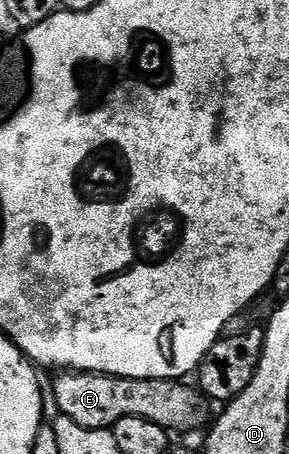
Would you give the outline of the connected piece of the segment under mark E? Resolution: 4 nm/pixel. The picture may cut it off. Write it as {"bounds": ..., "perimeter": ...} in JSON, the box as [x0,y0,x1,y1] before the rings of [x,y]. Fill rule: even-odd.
{"bounds":[55,370,209,431],"perimeter":[[[68,370],[66,373],[59,373],[55,379],[55,403],[59,406],[57,409],[59,415],[69,417],[69,421],[77,421],[77,425],[85,425],[85,429],[110,429],[115,426],[117,421],[121,421],[121,417],[145,417],[149,421],[153,421],[157,425],[175,431],[195,431],[198,427],[206,428],[209,423],[207,419],[208,400],[205,398],[202,391],[194,386],[186,387],[186,382],[172,381],[170,379],[130,379],[129,377],[117,377],[116,375],[95,375],[92,371],[73,371]]]}

